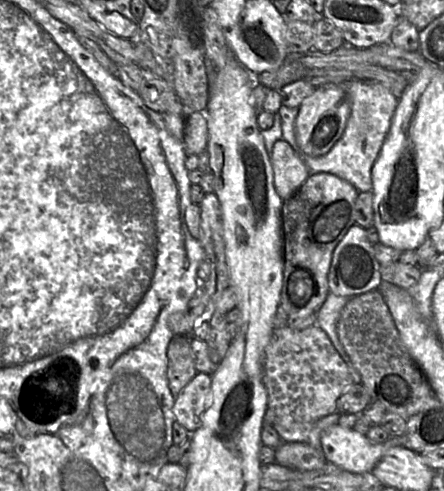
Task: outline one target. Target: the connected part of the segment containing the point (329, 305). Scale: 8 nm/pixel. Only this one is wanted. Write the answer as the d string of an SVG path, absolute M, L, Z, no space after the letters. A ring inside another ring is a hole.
M329 293L325 302L316 312L316 325L320 329L322 329L331 340L332 344L344 360L348 369L350 369L352 374L351 377L354 383L360 383L360 375L358 371L354 368L337 335L337 321L339 319L342 309L347 304L350 298L351 297L337 296Z

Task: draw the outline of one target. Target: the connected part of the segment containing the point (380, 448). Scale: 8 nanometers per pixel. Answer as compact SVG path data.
M339 424L328 427L321 435L321 451L327 462L352 473L371 472L392 446L392 437L384 443L372 444L356 430L343 428Z

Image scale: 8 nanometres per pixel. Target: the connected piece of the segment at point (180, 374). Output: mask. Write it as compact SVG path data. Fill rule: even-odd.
M174 335L167 348L167 378L174 396L198 373L192 358L191 336Z

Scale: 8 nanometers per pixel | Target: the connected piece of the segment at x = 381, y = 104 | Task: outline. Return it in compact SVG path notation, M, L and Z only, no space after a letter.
M348 81L346 86L351 102L351 114L342 137L324 155L302 155L310 174L327 172L350 184L359 192L372 189L371 171L390 130L398 99L377 83Z

